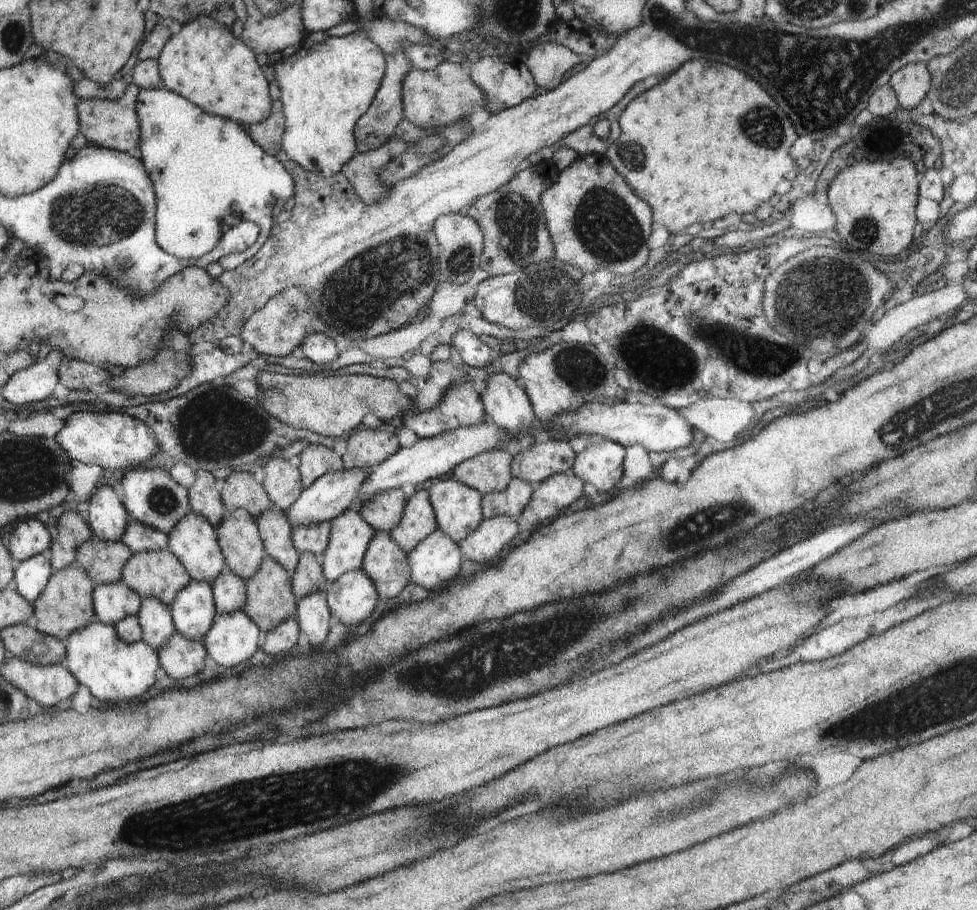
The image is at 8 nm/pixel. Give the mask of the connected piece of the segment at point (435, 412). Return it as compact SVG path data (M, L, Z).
M466 380L466 382L450 386L446 390L444 398L432 410L424 410L424 412L411 410L403 418L404 427L413 430L421 439L428 439L443 432L482 424L487 418L487 414L484 410L480 394L474 389L473 383L470 380Z

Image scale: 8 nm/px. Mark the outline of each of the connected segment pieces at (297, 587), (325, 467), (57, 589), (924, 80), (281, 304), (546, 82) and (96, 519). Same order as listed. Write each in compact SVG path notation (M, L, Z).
M310 552L300 553L296 570L292 572L293 592L297 597L326 589L328 580L324 576L320 559Z
M310 444L299 454L300 465L298 472L301 476L302 486L308 488L323 474L343 469L343 460L326 446Z
M70 564L62 570L53 571L44 592L34 600L33 624L38 632L58 638L66 647L70 632L84 628L96 619L93 607L95 584L86 571L77 564Z
M907 64L890 77L889 84L900 107L912 110L929 94L931 76L926 64Z
M288 288L273 296L261 309L254 312L244 323L239 337L250 344L261 356L288 356L294 348L300 347L302 340L308 334L325 333L329 329L320 320L318 314L316 306L308 298L308 294L302 292L302 288Z
M556 42L537 43L522 60L536 84L546 90L556 88L568 70L584 61L581 55L568 46Z
M102 485L94 490L94 494L87 502L89 506L87 525L91 528L93 536L100 540L120 540L130 516L114 489Z

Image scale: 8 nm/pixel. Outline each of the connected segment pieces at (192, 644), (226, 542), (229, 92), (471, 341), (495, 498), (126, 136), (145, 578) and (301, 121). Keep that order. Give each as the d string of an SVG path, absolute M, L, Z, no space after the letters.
M178 631L170 636L168 644L164 644L157 653L160 667L173 681L190 680L200 670L204 670L207 655L202 639L190 640Z
M242 508L234 509L230 511L230 516L222 518L222 522L215 527L215 531L228 570L244 581L250 580L250 576L258 572L262 560L269 556L264 548L255 517Z
M198 16L190 19L188 24L183 24L178 34L166 42L160 56L159 73L162 77L162 84L172 92L190 100L192 104L199 106L204 112L233 120L243 127L260 124L270 116L272 110L272 99L268 93L269 82L262 73L261 66L256 61L256 56L241 38L237 38L228 30L224 24L216 22L211 16Z
M458 330L450 338L452 347L458 350L464 363L472 368L482 368L488 366L495 357L491 348L474 336L470 330Z
M513 477L502 492L490 492L490 494L482 495L483 518L494 518L494 516L506 514L510 518L517 519L532 500L533 487L526 480Z
M131 83L118 99L79 99L78 104L76 104L78 122L80 132L85 136L87 142L125 153L138 148L138 144L140 144L140 124L138 124L138 114L134 110L138 93L139 88L136 84Z
M169 549L152 550L152 552L136 552L124 564L121 580L128 585L128 588L138 592L141 598L158 598L162 604L170 607L174 602L174 596L190 584L190 576L186 568L180 564L177 556Z
M360 28L358 32L343 37L328 37L322 43L310 47L304 45L292 56L272 65L286 119L282 134L283 151L308 172L318 173L323 177L340 173L342 166L357 153L354 128L372 104L379 83L384 78L386 58L382 50L366 36L366 28Z

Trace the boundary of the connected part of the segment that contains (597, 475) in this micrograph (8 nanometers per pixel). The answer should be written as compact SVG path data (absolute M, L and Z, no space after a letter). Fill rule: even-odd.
M598 435L576 437L575 444L580 443L585 444L578 447L572 472L598 492L610 492L616 488L624 472L626 448Z

